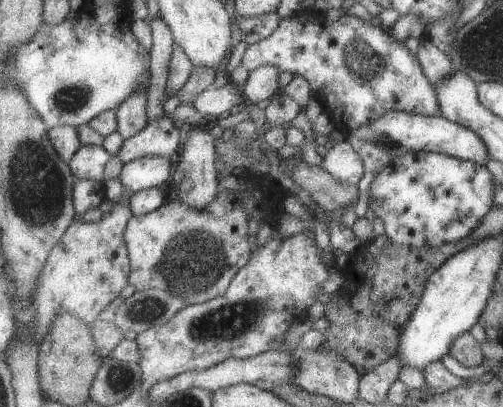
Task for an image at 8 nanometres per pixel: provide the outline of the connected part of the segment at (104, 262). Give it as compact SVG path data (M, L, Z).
M132 193L126 195L124 202L115 203L111 212L105 213L101 221L85 223L80 218L70 227L69 233L54 249L50 260L46 261L46 268L40 273L38 289L34 293L34 303L32 307L38 311L36 325L32 327L38 337L38 343L43 341L54 331L54 325L57 324L58 317L74 316L86 325L93 327L100 320L100 315L112 301L122 295L125 287L131 285L131 276L133 273L133 262L129 251L129 243L126 242L126 229L130 221L135 217L132 206Z

